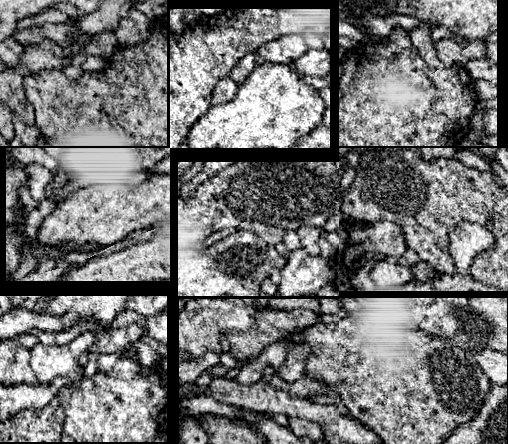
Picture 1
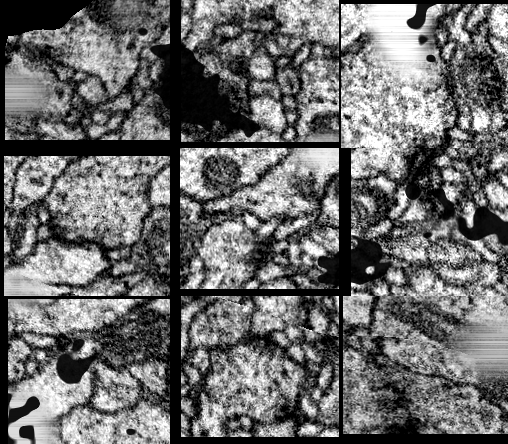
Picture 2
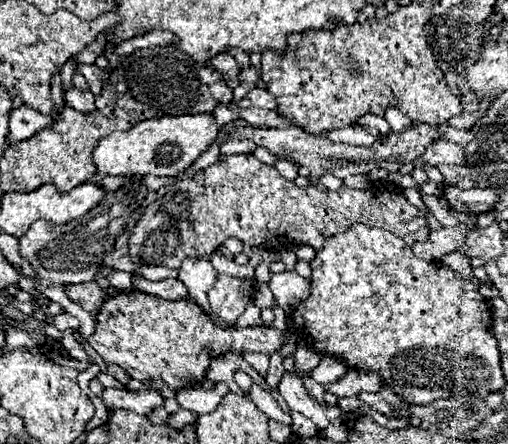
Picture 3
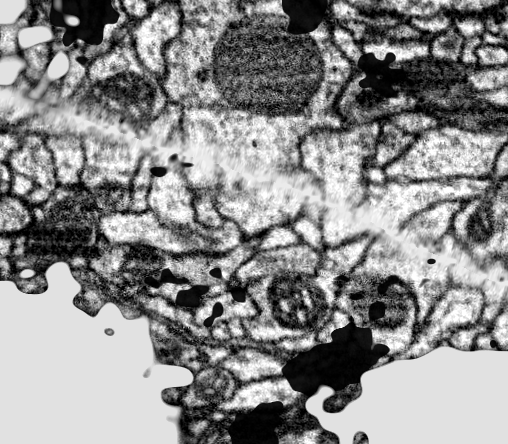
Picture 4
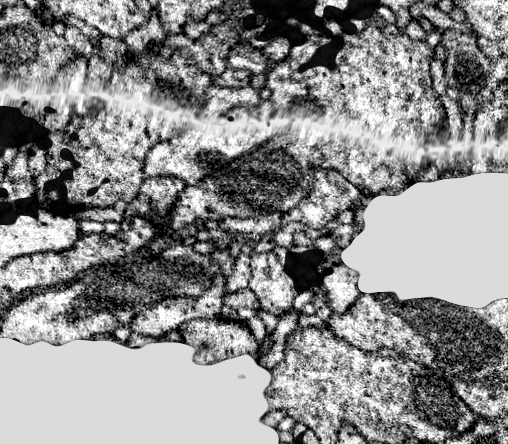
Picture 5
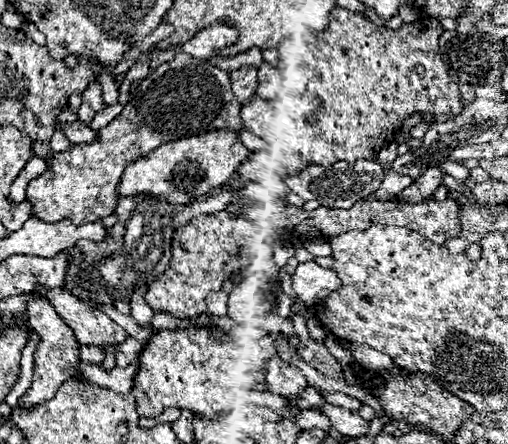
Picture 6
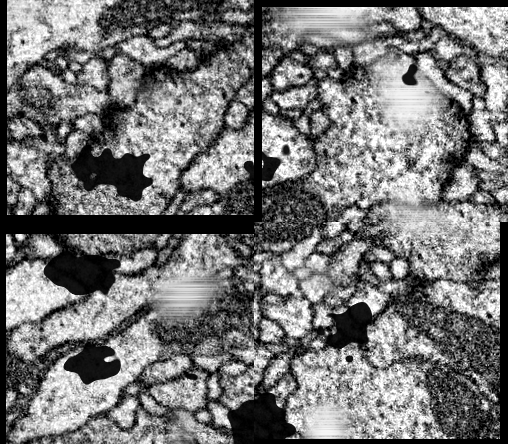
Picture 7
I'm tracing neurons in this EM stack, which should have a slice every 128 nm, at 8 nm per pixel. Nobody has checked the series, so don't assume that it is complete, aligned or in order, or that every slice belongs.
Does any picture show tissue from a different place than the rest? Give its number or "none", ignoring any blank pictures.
4

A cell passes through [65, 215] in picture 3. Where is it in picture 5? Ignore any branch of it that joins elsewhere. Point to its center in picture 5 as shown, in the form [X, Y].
[23, 231]

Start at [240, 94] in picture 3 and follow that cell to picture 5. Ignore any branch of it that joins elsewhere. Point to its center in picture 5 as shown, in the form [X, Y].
[277, 51]

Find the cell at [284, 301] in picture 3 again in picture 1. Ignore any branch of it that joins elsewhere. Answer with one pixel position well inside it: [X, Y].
[386, 274]

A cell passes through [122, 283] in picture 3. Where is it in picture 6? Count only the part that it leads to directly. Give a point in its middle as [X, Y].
[143, 315]

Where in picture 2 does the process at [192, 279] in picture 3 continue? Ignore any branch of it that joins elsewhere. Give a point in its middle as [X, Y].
[264, 322]

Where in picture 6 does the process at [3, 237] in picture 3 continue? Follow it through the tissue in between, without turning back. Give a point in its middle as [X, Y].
[88, 326]

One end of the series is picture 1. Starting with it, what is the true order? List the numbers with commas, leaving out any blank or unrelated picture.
1, 7, 5, 2, 6, 3

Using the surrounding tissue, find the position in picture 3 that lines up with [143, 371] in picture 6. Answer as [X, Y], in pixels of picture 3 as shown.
[112, 332]

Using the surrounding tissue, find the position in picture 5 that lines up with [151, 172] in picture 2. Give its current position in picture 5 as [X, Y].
[139, 152]

